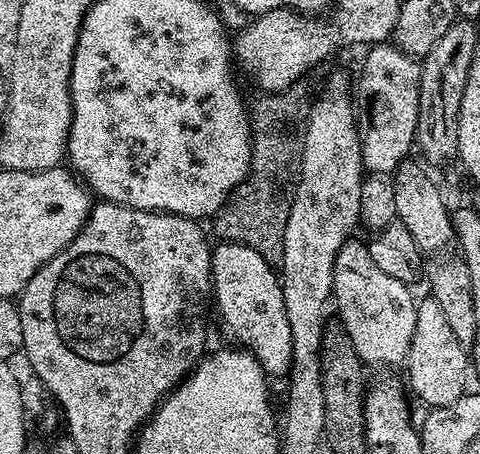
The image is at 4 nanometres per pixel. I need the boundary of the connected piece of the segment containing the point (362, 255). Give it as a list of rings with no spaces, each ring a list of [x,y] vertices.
[[[349,239],[337,251],[337,259],[333,263],[333,305],[339,308],[337,320],[349,335],[351,346],[357,351],[359,360],[371,365],[399,365],[407,360],[409,343],[413,339],[413,327],[417,323],[417,297],[414,297],[408,285],[401,283],[401,279],[392,279],[385,275],[385,271],[377,268],[373,263],[373,255],[369,255],[366,244],[361,240]]]

